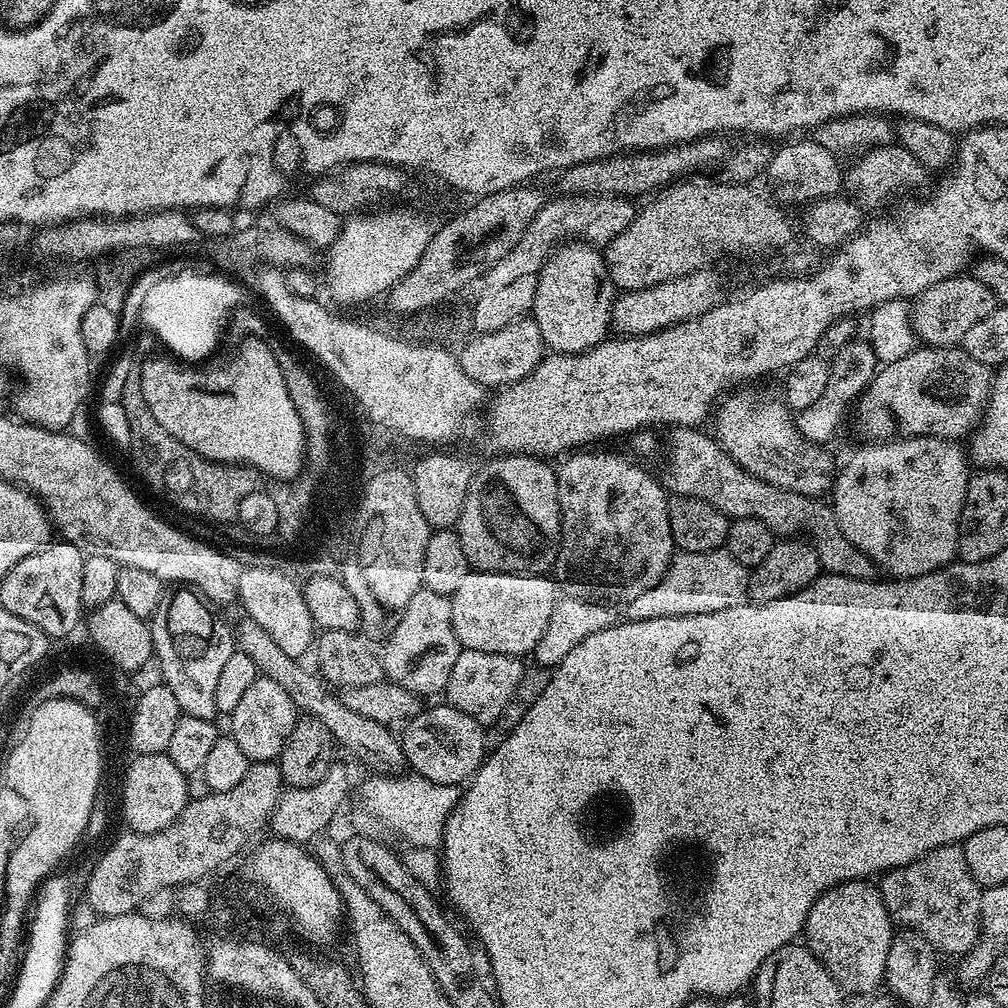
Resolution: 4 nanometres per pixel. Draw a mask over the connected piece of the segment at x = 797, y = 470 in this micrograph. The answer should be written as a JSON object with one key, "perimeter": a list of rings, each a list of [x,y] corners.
{"perimeter":[[[783,403],[768,404],[765,408],[740,408],[736,416],[720,420],[719,443],[754,478],[770,482],[787,492],[820,498],[834,483],[838,464],[832,461],[827,447],[808,441],[799,433],[793,413]]]}

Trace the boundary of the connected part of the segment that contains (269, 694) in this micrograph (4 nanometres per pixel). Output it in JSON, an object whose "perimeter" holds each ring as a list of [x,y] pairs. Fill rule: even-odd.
{"perimeter":[[[260,676],[254,682],[254,686],[246,690],[246,695],[239,700],[238,706],[234,706],[230,714],[232,720],[230,735],[234,742],[238,742],[242,754],[246,754],[249,761],[272,762],[279,757],[285,742],[294,730],[297,719],[298,710],[294,702],[290,702],[290,694],[286,694],[286,690],[278,686],[278,682]]]}

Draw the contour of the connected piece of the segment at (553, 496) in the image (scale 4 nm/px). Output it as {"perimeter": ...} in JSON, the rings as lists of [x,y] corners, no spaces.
{"perimeter":[[[500,454],[497,460],[484,464],[475,469],[470,482],[470,490],[466,494],[466,502],[462,506],[462,514],[458,531],[462,550],[466,550],[466,558],[473,569],[482,572],[514,572],[517,574],[544,574],[556,563],[556,555],[560,552],[560,503],[558,502],[558,482],[556,468],[547,459],[538,456],[521,456],[519,454]]]}

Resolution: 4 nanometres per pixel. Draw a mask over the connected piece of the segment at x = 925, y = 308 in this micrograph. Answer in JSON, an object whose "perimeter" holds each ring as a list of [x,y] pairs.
{"perimeter":[[[945,275],[942,282],[937,282],[915,297],[911,305],[912,329],[925,345],[933,348],[950,348],[959,345],[966,330],[975,326],[981,318],[994,314],[998,306],[991,286],[983,279],[975,280],[972,276]]]}

